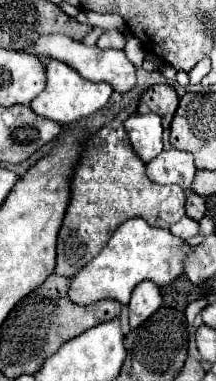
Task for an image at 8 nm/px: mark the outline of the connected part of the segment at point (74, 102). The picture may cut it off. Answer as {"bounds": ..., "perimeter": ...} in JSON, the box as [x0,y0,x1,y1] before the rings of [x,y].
{"bounds":[31,61,113,125],"perimeter":[[[49,61],[47,63],[47,85],[31,101],[31,109],[41,117],[53,119],[59,125],[67,125],[67,123],[75,123],[79,119],[85,119],[85,117],[101,111],[107,105],[111,93],[113,93],[111,85],[107,85],[107,83],[91,83],[91,81],[79,77],[75,73],[75,69],[71,69],[69,65],[63,65],[61,61]]]}

